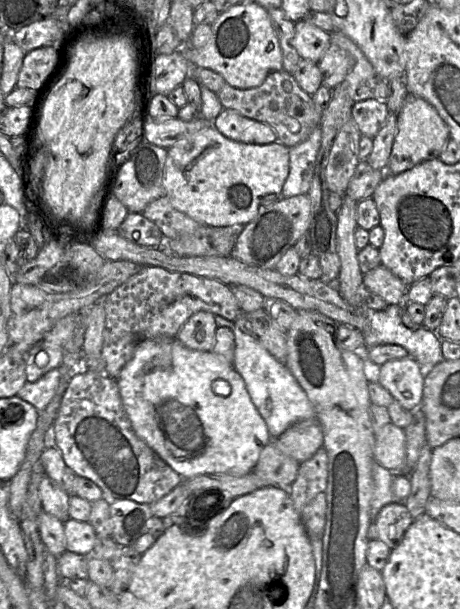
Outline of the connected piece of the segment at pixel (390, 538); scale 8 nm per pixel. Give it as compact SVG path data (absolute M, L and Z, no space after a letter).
M403 502L385 505L374 518L377 539L384 542L392 550L401 542L413 520Z

